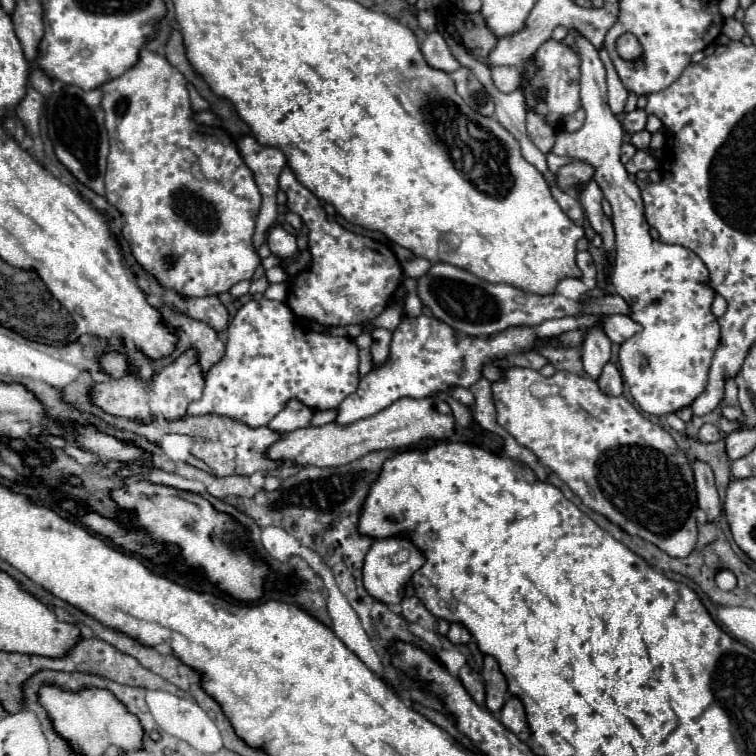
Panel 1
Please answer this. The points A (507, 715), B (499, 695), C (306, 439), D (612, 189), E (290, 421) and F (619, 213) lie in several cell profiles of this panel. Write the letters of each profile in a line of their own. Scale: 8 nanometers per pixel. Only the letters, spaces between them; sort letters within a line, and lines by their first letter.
A
B
C
D F
E

